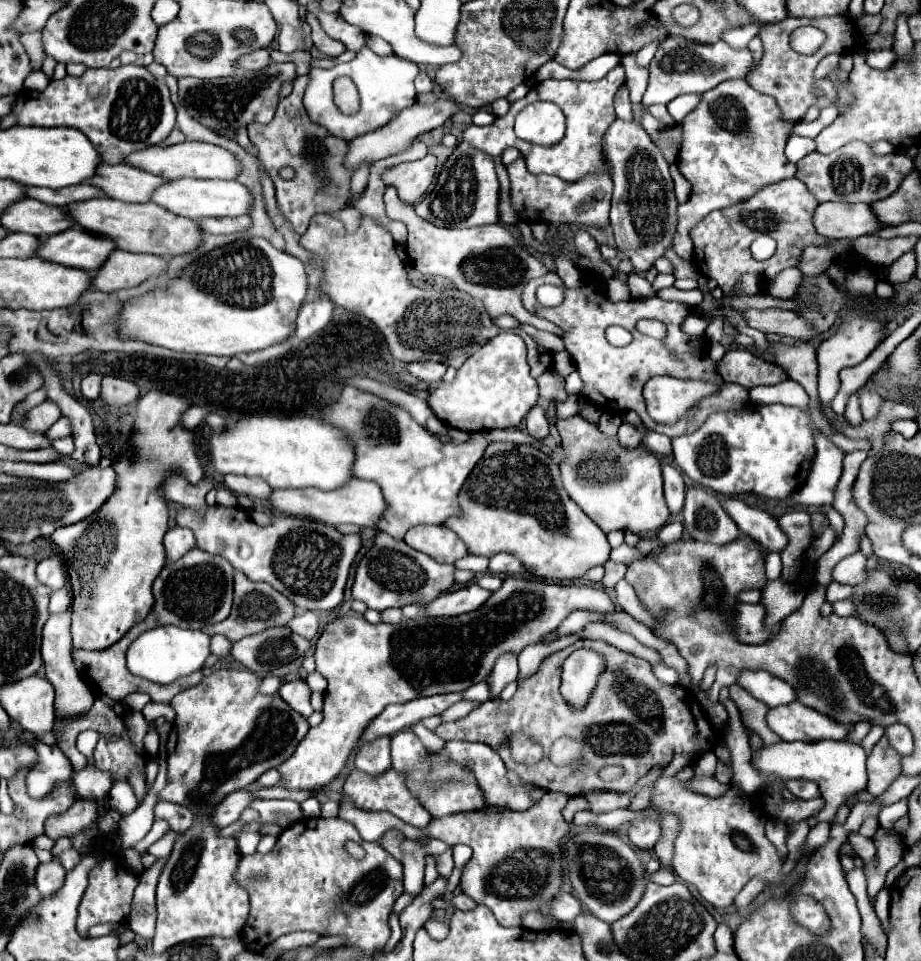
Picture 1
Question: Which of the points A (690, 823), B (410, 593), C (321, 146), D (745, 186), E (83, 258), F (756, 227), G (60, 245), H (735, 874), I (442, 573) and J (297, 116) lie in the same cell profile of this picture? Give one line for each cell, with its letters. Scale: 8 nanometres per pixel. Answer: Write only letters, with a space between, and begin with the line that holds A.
A H
B I
C J
D
E G
F

